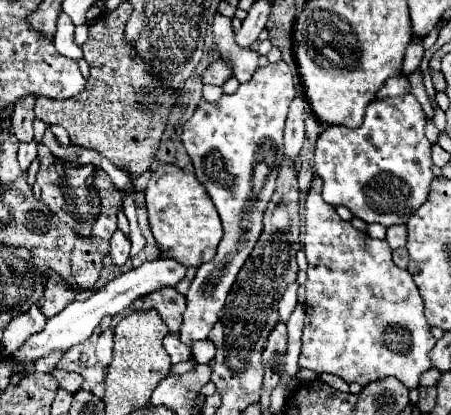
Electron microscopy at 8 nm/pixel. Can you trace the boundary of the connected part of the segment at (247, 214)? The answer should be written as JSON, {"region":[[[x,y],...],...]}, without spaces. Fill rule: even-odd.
{"region":[[[278,61],[256,69],[252,79],[246,85],[240,85],[234,95],[222,95],[214,105],[208,105],[202,99],[192,119],[184,125],[182,143],[192,159],[198,181],[206,187],[206,193],[216,205],[224,225],[224,237],[218,245],[216,257],[198,267],[186,295],[188,307],[180,327],[180,341],[188,347],[198,339],[208,339],[238,271],[262,233],[262,215],[274,193],[280,159],[284,157],[282,133],[288,105],[294,95],[296,87],[292,71],[284,61]],[[258,163],[266,163],[270,167],[270,175],[266,177],[266,185],[260,193],[252,191],[252,169]]]}

